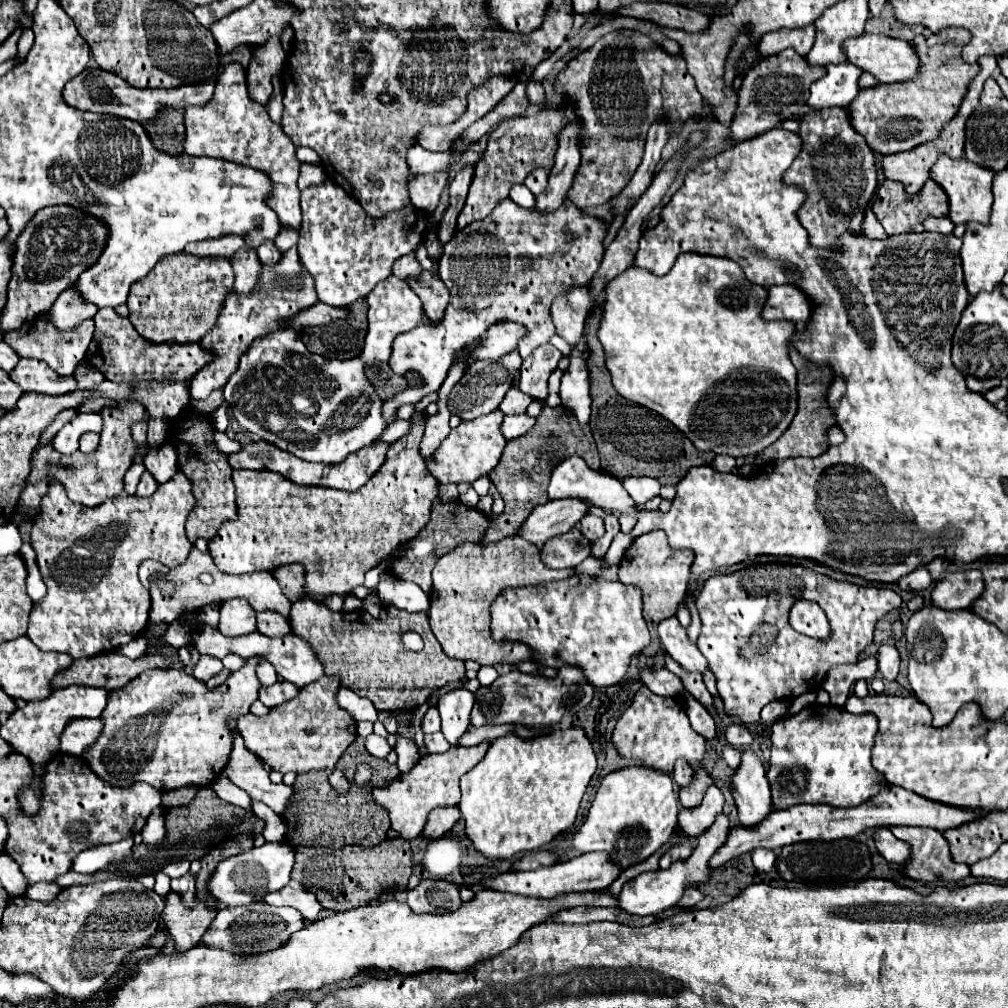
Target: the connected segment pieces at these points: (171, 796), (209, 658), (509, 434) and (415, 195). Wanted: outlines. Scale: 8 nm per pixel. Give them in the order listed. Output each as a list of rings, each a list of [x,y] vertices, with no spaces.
[[[185,787],[185,789],[175,789],[175,791],[167,791],[163,793],[163,799],[161,799],[161,805],[163,807],[179,807],[179,805],[185,805],[191,801],[193,793],[197,793],[197,787]]]
[[[201,655],[199,663],[197,663],[195,671],[193,671],[193,677],[205,683],[205,681],[211,679],[213,675],[217,675],[221,669],[223,669],[221,659],[217,659],[217,657],[213,657],[213,655]]]
[[[511,415],[511,417],[505,417],[503,423],[501,423],[501,435],[509,441],[509,439],[515,439],[515,437],[521,437],[525,431],[529,431],[533,427],[535,419],[529,417],[529,415]]]
[[[429,173],[429,175],[417,175],[409,183],[409,195],[411,203],[427,213],[433,213],[439,205],[441,189],[445,187],[447,173]]]

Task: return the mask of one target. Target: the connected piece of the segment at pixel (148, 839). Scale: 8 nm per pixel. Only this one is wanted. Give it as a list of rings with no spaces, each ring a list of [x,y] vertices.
[[[157,807],[157,811],[153,811],[153,813],[149,815],[149,819],[147,819],[147,823],[145,823],[143,831],[141,831],[141,837],[143,837],[145,843],[157,845],[157,843],[163,843],[163,841],[165,841],[165,835],[167,835],[167,833],[165,833],[163,809]]]

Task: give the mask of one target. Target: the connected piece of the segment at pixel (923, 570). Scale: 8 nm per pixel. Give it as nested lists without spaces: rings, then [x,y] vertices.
[[[919,565],[915,571],[911,571],[909,575],[899,579],[899,587],[905,591],[925,591],[931,585],[933,585],[933,579],[925,565]]]

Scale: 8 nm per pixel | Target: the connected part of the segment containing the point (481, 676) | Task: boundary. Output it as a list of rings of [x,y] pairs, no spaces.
[[[482,666],[477,673],[477,679],[479,680],[481,686],[488,687],[499,677],[499,673],[495,667]]]

